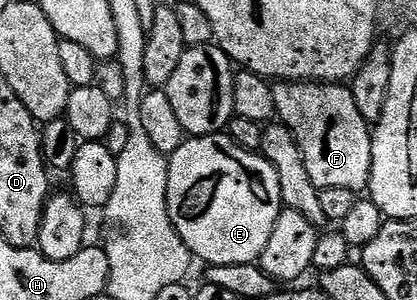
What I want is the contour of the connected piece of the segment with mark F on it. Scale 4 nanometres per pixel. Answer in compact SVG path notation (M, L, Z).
M277 86L272 91L280 123L291 130L313 185L326 192L364 193L369 187L371 174L373 132L363 114L359 114L359 106L352 91L345 86Z

